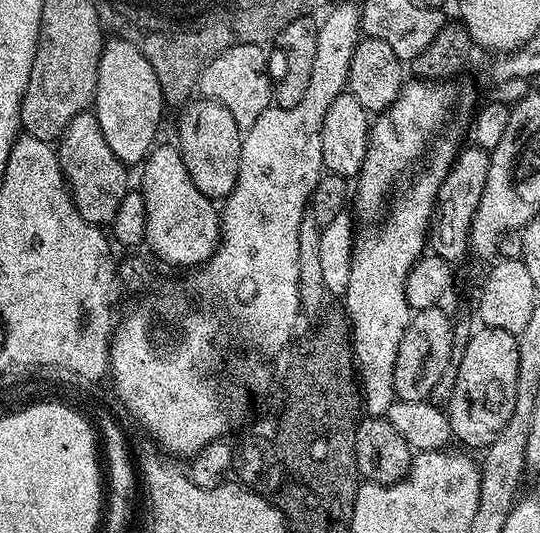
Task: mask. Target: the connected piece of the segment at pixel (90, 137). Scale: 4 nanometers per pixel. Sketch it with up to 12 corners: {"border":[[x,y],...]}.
{"border":[[94,111],[57,141],[81,218],[110,225],[129,191]]}

